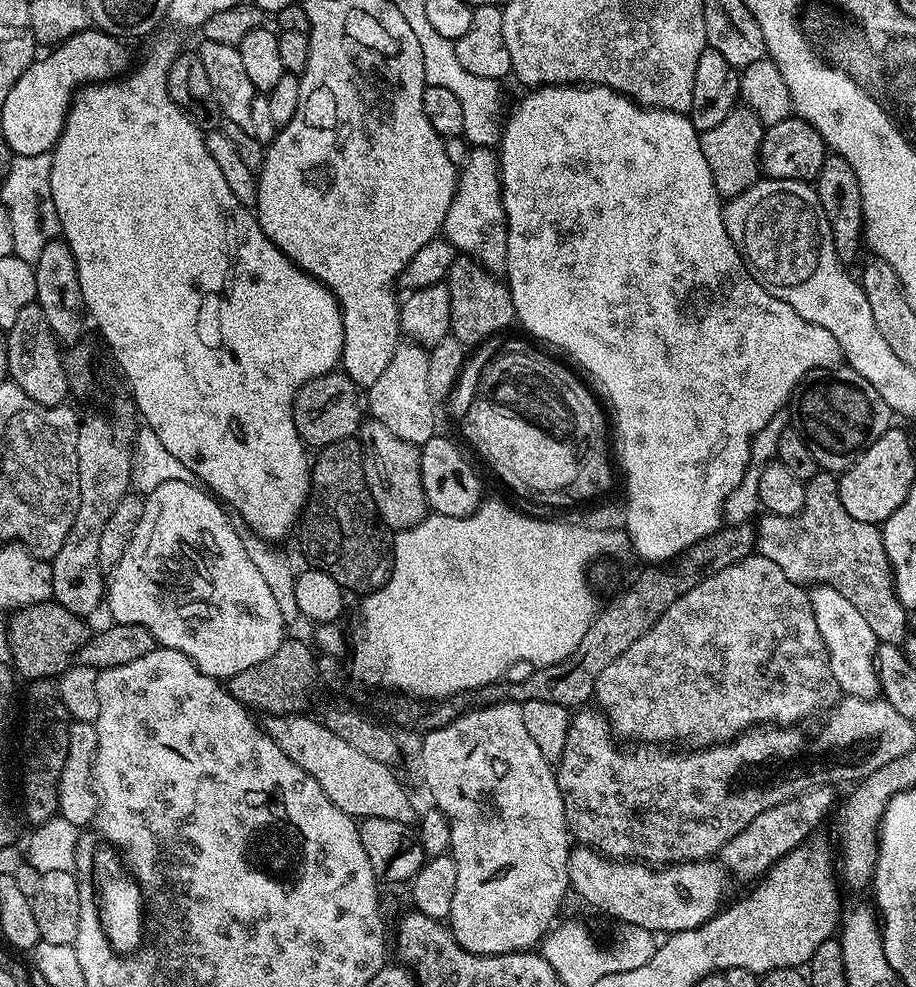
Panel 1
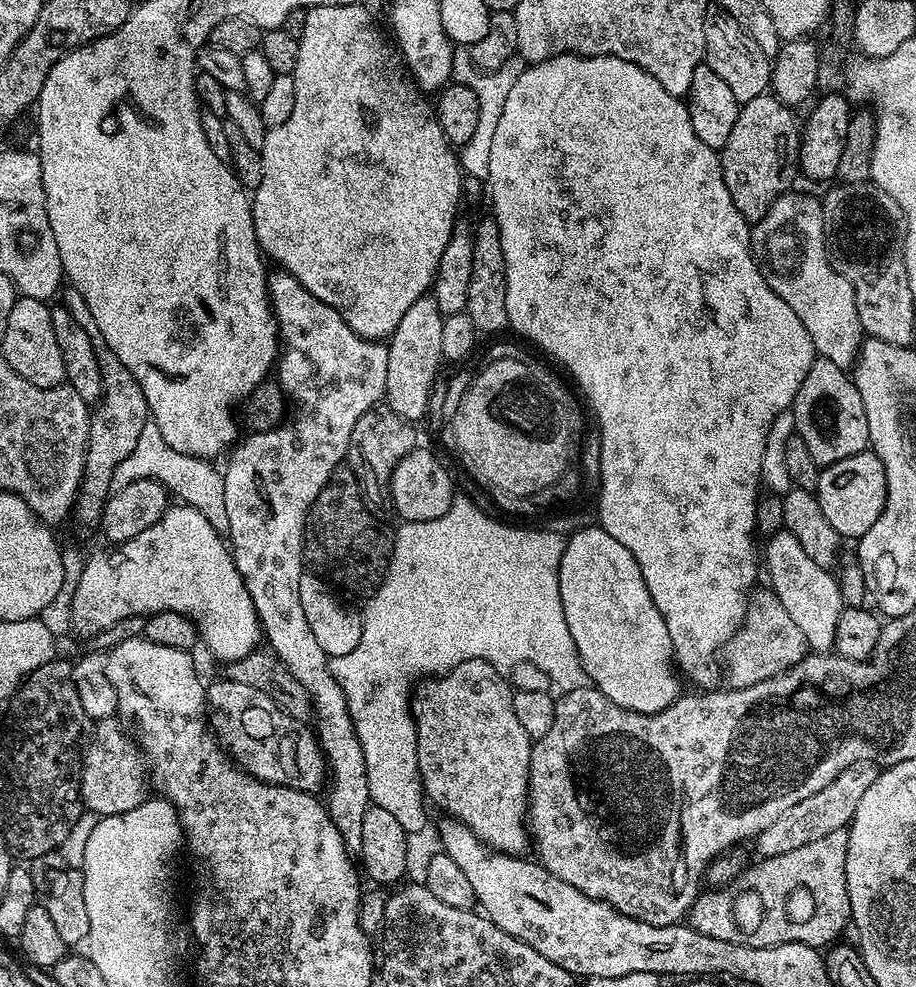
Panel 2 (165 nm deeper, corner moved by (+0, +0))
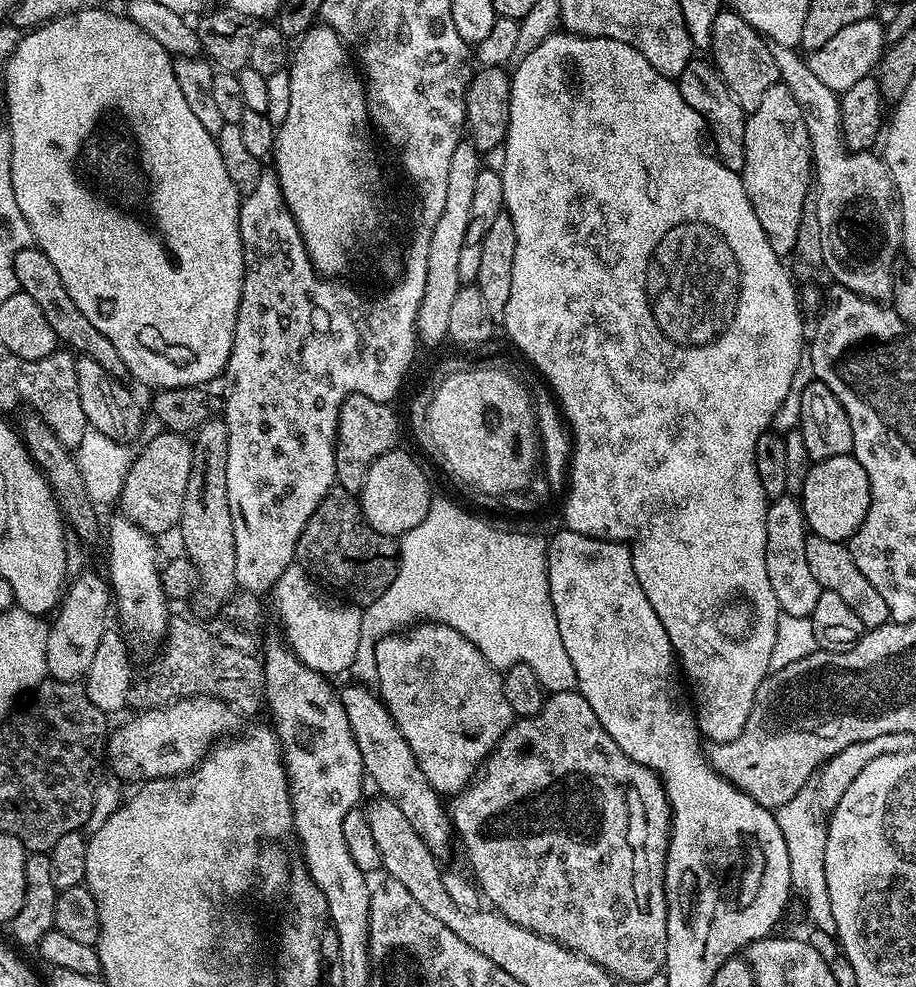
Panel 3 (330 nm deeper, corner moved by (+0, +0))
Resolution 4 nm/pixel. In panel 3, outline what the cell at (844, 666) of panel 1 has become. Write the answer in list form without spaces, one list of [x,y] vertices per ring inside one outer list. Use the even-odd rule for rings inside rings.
[[[785,494],[769,503],[766,514],[766,574],[774,589],[774,598],[778,598],[781,612],[809,617],[818,603],[821,586],[814,574],[810,574],[810,566],[806,563],[805,535],[804,509],[799,499]]]

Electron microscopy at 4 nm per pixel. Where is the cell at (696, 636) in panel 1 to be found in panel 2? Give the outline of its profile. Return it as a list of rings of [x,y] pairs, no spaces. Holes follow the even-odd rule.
[[[764,586],[764,589],[753,591],[748,601],[748,612],[744,615],[744,621],[740,627],[736,629],[731,640],[728,641],[722,652],[722,660],[724,656],[724,668],[722,664],[722,672],[728,675],[728,684],[734,688],[745,688],[746,686],[754,686],[758,682],[766,682],[766,678],[774,678],[777,672],[785,672],[790,666],[797,664],[799,660],[804,659],[809,651],[806,638],[802,634],[802,630],[798,630],[797,624],[790,619],[790,614],[786,614],[786,610],[782,606],[782,602],[778,602],[778,598],[773,594],[771,587]]]

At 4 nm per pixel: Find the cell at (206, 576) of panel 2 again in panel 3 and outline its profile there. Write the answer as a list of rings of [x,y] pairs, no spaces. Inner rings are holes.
[[[84,570],[67,585],[66,591],[51,617],[53,620],[50,620],[48,624],[46,666],[51,679],[76,682],[88,675],[90,662],[94,662],[94,650],[98,650],[98,646],[102,642],[102,634],[106,631],[107,624],[104,623],[108,620],[108,604],[110,608],[110,588],[101,575],[98,577],[90,570]]]

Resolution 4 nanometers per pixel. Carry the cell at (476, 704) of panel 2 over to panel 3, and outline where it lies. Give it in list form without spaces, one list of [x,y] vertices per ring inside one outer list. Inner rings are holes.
[[[420,622],[377,640],[375,680],[378,695],[390,710],[398,730],[402,730],[402,738],[410,742],[410,750],[414,750],[426,782],[441,794],[455,794],[467,788],[506,729],[514,723],[510,702],[506,702],[506,694],[502,694],[503,675],[486,662],[474,642],[448,624]]]

